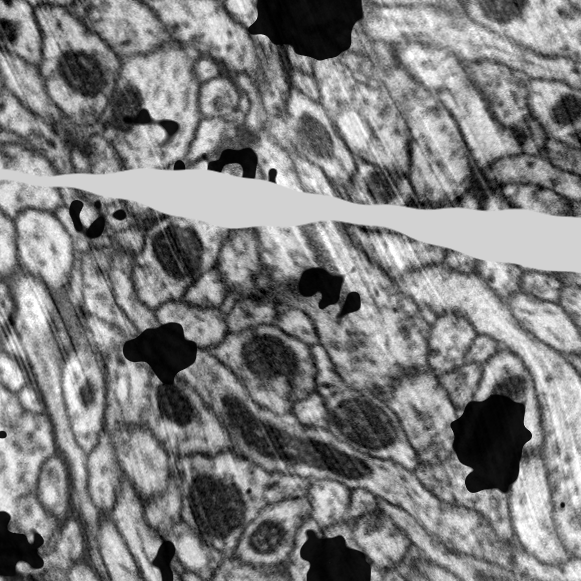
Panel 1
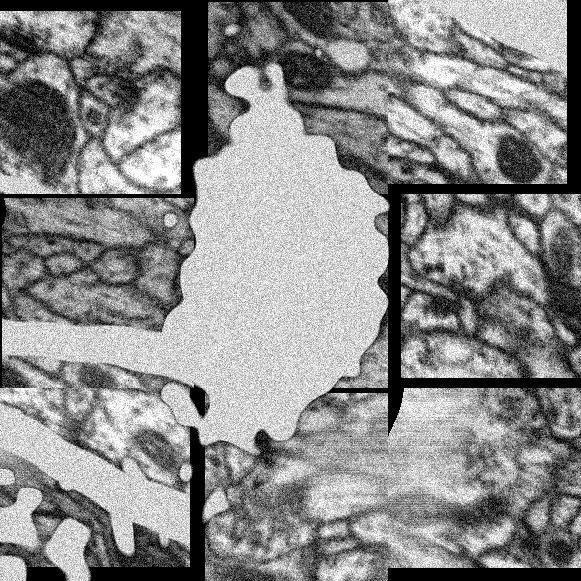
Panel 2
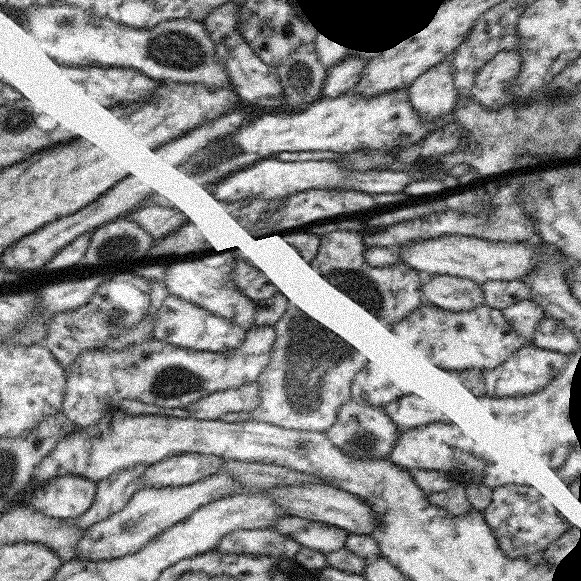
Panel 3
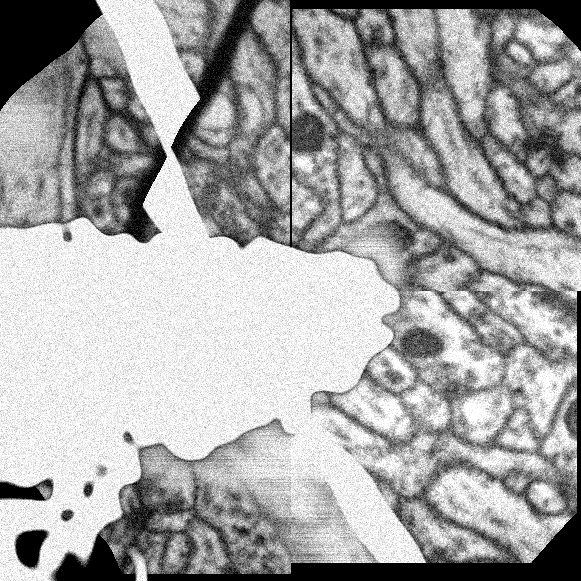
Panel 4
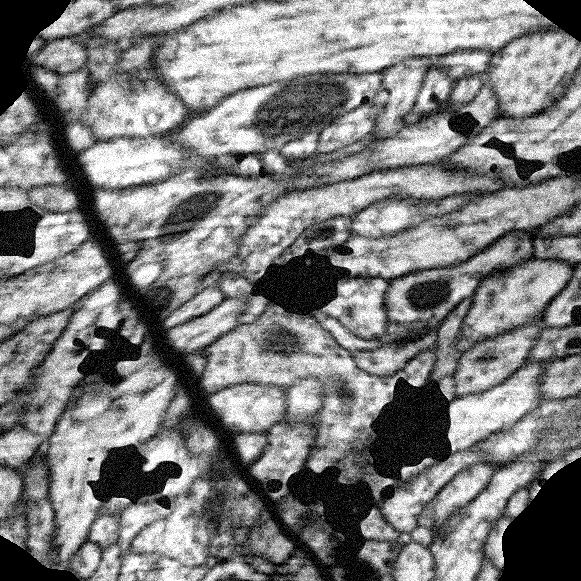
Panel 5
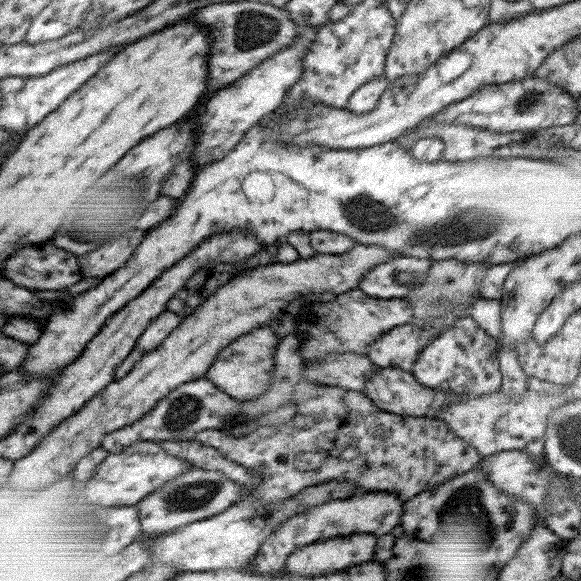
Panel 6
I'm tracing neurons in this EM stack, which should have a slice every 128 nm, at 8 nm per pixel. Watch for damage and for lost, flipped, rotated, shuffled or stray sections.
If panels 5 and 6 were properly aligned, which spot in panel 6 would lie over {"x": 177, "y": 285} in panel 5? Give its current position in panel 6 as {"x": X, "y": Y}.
{"x": 332, "y": 209}

